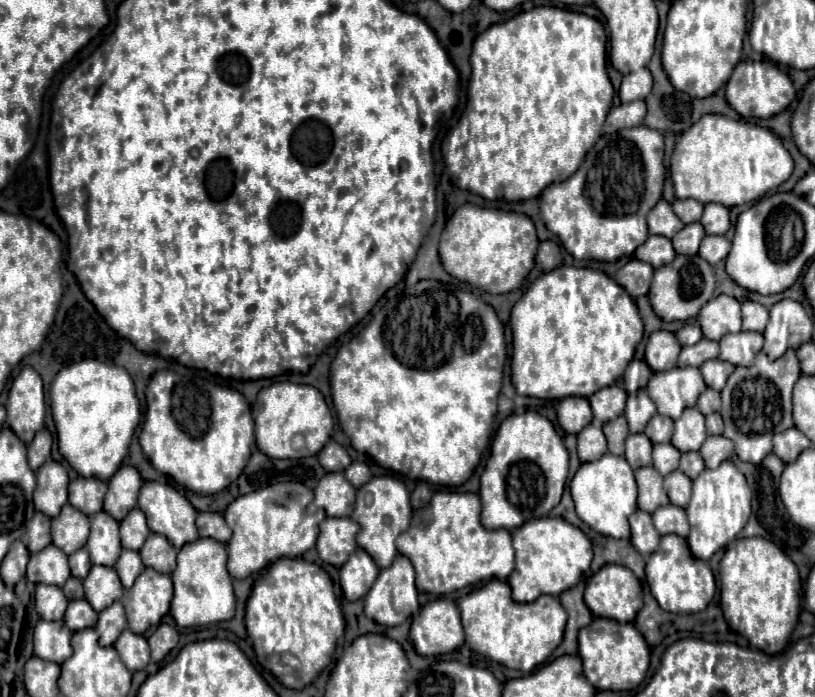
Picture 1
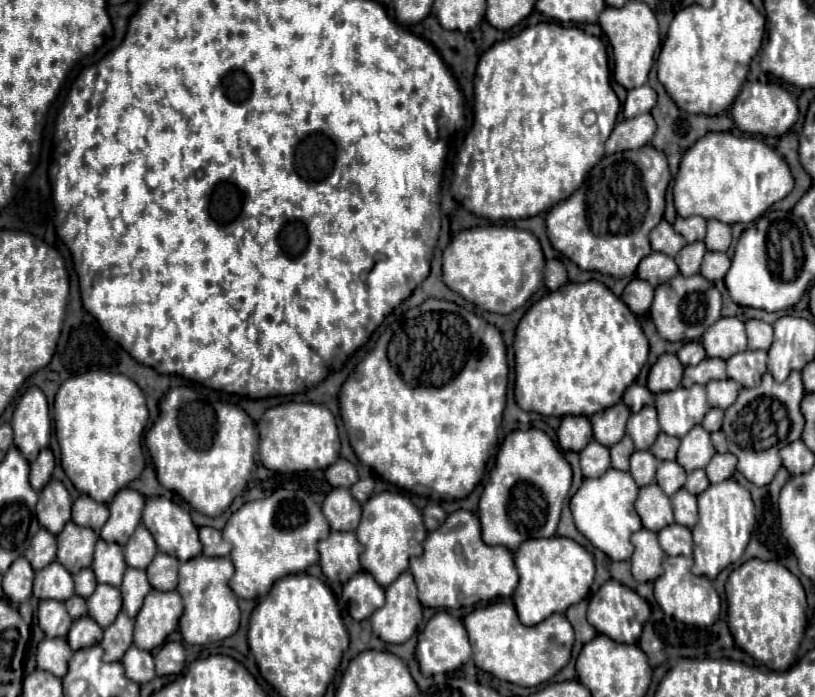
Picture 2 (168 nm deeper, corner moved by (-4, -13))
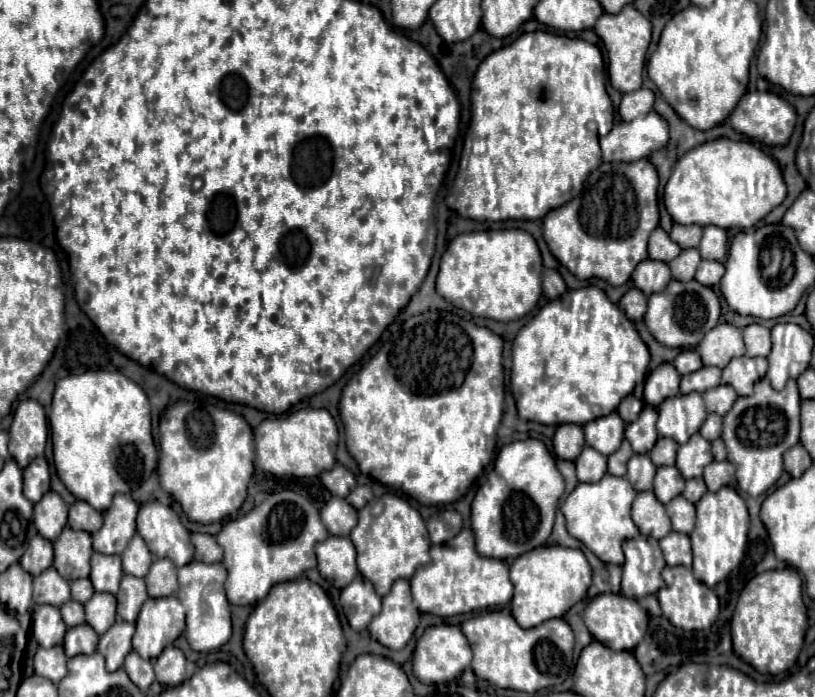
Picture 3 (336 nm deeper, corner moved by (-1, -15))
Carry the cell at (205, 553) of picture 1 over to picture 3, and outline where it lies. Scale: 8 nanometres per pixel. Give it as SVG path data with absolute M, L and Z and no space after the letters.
M191 561L187 563L185 567L179 569L179 591L177 591L177 597L179 601L183 603L183 607L187 609L187 629L185 629L185 637L191 645L193 651L213 651L221 645L225 645L231 637L231 605L225 597L225 589L223 589L223 583L225 583L225 577L227 577L227 571L221 563L199 563L199 561Z

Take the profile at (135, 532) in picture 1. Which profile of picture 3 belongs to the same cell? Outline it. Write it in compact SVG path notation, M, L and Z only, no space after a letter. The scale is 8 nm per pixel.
M133 535L121 559L123 559L123 571L133 577L145 577L153 563L153 555L149 555L149 549L145 547L145 541L141 539L141 535Z

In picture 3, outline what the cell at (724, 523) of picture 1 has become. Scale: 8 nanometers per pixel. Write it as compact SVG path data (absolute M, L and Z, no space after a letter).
M721 487L715 493L705 493L697 503L697 523L691 533L693 545L693 575L707 587L723 581L743 559L749 533L749 513L745 501L733 487Z

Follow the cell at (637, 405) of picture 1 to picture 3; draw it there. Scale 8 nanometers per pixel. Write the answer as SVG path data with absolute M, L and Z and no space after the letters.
M645 405L639 419L625 427L625 439L631 443L635 453L649 453L657 441L657 409Z

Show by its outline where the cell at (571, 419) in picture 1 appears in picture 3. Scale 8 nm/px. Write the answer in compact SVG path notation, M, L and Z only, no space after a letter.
M559 425L553 437L553 449L559 459L575 461L577 455L583 451L585 435L581 435L579 425Z

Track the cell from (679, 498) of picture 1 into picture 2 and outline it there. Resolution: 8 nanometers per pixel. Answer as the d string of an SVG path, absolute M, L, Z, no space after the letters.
M680 489L672 495L672 509L674 509L674 519L676 523L690 527L696 523L696 495L688 493L686 489Z

